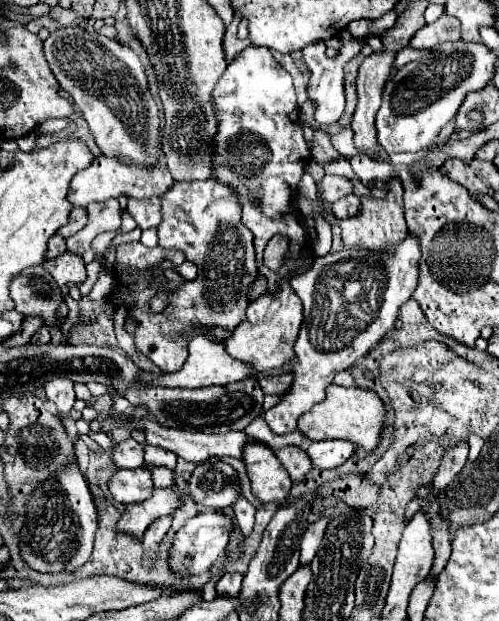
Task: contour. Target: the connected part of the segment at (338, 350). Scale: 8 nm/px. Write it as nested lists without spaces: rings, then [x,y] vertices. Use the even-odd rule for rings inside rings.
[[[406,234],[406,240],[394,248],[394,252],[358,252],[358,248],[344,248],[336,254],[326,254],[322,258],[316,258],[312,268],[302,274],[294,276],[290,280],[292,288],[300,296],[304,304],[304,322],[298,334],[298,340],[294,344],[294,380],[292,386],[282,394],[280,402],[264,412],[264,420],[270,422],[270,428],[274,434],[288,434],[296,430],[298,418],[308,412],[314,404],[324,400],[324,390],[336,376],[336,372],[350,368],[356,360],[366,356],[382,338],[384,334],[394,326],[398,308],[412,296],[416,284],[418,284],[418,260],[422,256],[422,250],[418,246],[418,238],[414,234]]]

